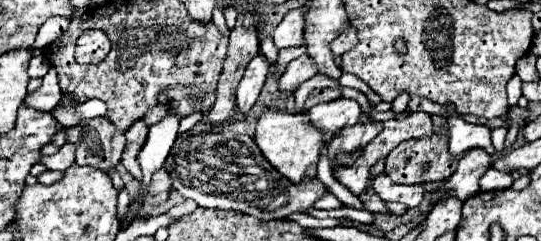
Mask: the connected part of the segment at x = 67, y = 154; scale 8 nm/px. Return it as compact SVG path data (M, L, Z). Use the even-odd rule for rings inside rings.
M65 143L63 147L59 147L57 153L53 155L43 155L41 157L41 163L47 167L47 169L57 169L57 171L65 171L67 167L71 167L71 163L75 161L75 147L71 147L69 143Z

